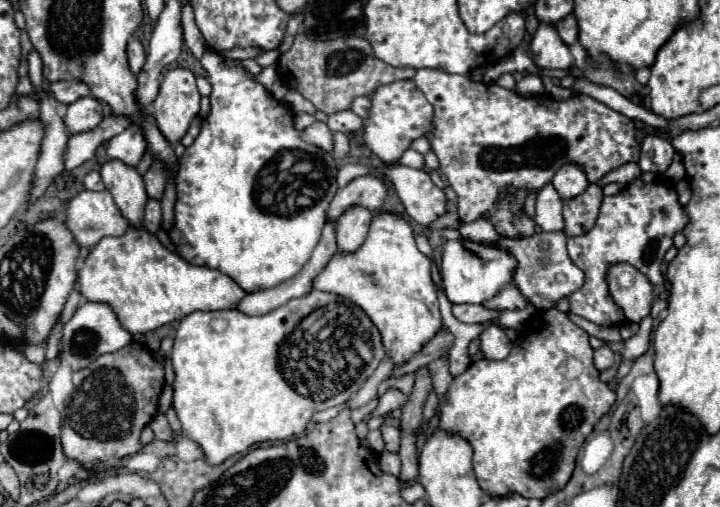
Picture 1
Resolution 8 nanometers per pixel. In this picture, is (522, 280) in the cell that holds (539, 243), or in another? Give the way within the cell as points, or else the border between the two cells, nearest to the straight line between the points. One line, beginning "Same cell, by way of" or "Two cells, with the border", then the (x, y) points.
Same cell, by way of (537, 265)

